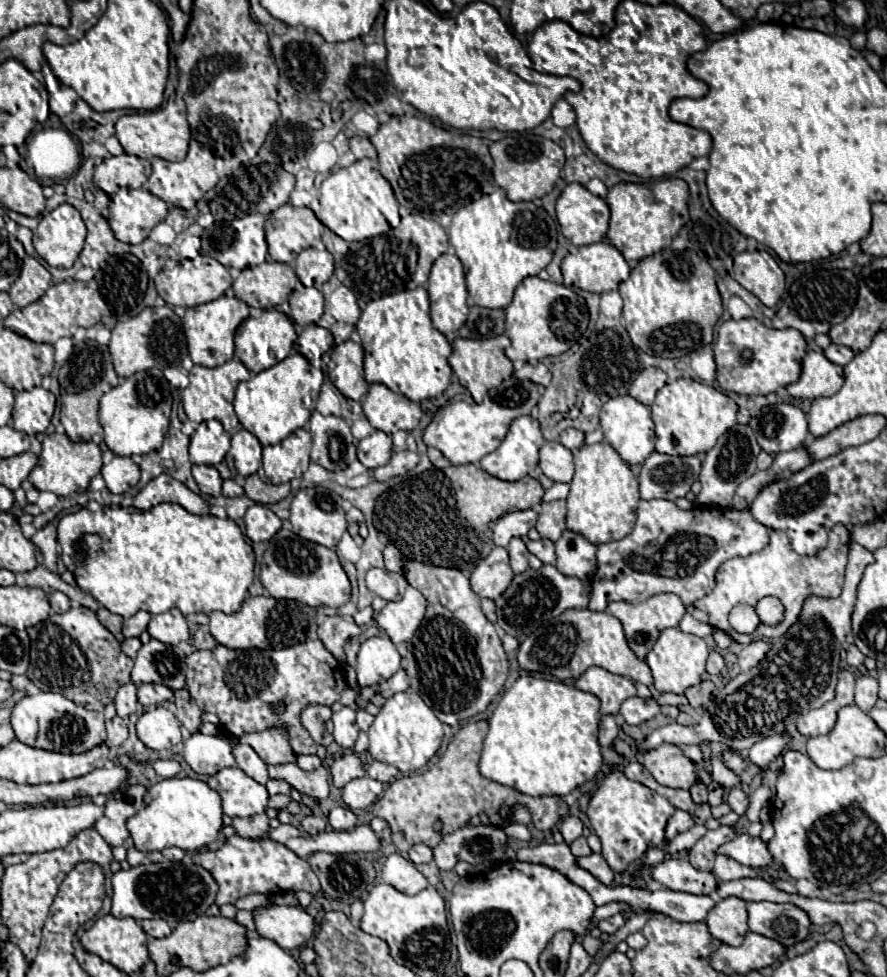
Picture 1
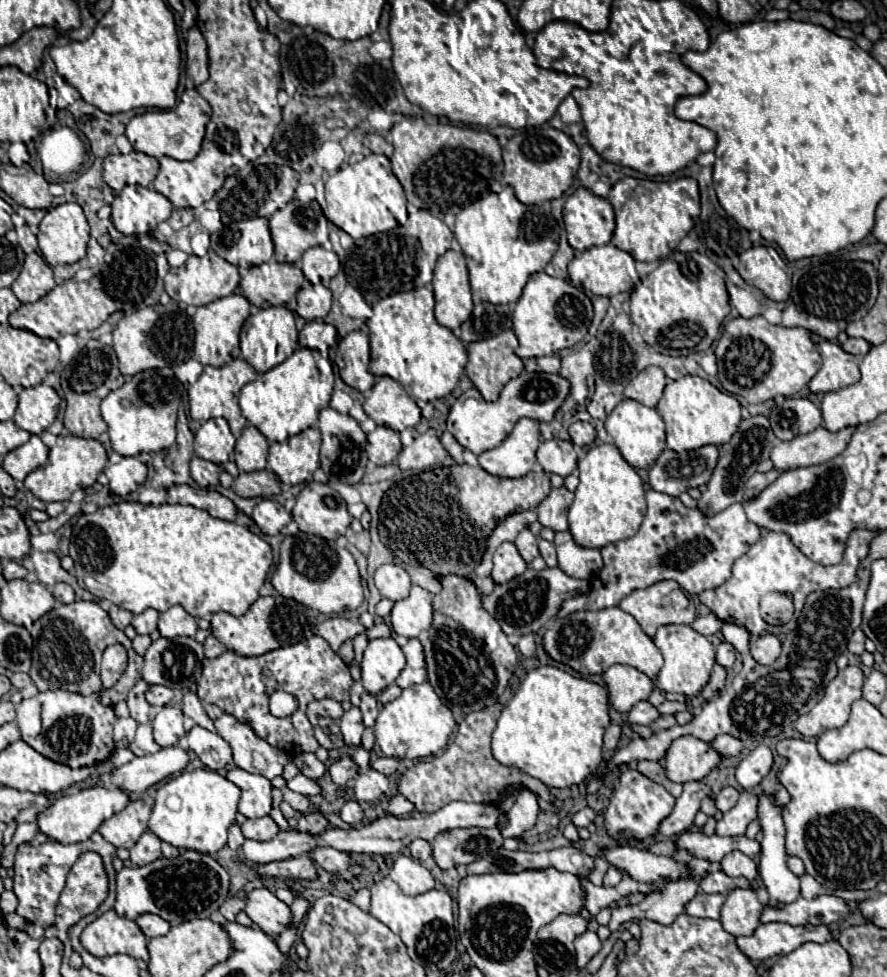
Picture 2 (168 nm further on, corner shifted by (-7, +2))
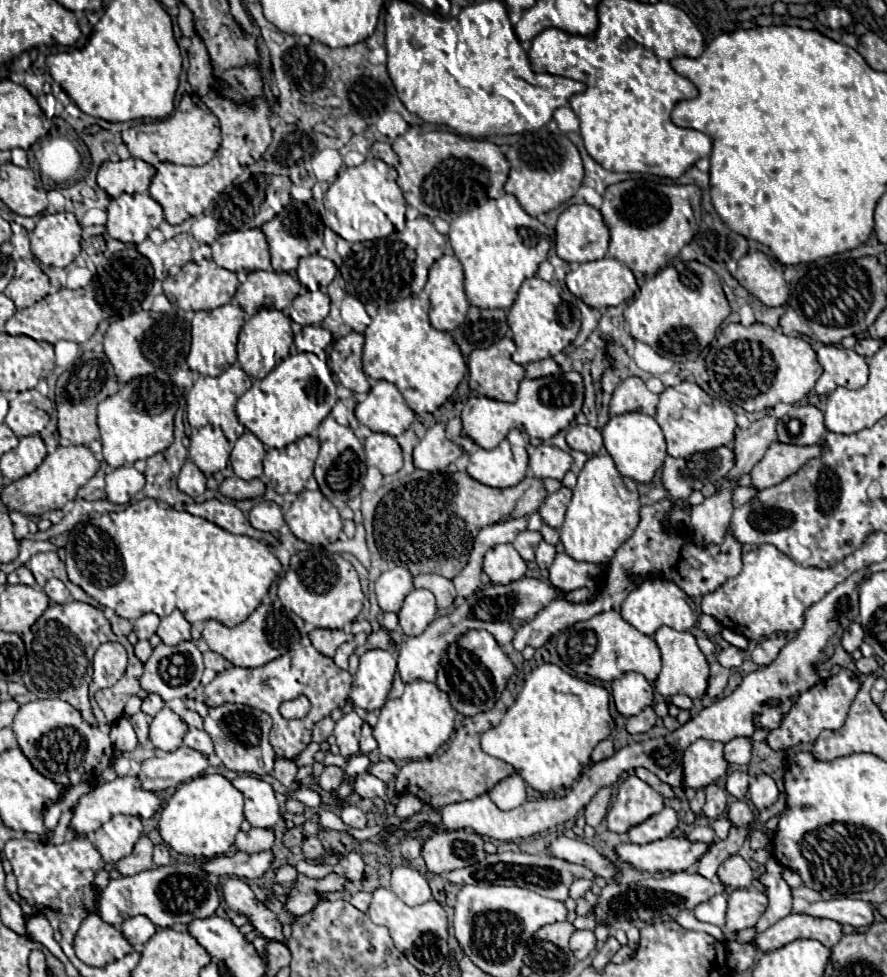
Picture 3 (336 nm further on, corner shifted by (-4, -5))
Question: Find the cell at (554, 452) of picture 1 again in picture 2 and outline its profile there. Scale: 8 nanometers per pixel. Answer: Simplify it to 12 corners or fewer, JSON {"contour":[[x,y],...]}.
{"contour":[[541,441],[537,461],[545,473],[567,477],[577,469],[571,441]]}

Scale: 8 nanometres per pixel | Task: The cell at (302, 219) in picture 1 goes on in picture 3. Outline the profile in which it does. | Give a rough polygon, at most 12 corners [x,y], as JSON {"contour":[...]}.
{"contour":[[292,200],[262,226],[272,268],[292,272],[322,248],[316,210]]}

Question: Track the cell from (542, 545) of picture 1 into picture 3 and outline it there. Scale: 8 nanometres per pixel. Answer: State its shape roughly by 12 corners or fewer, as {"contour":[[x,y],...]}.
{"contour":[[546,542],[536,548],[536,564],[550,568],[556,548]]}

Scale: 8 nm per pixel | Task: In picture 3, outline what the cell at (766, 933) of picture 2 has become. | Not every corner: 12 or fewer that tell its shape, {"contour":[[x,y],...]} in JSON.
{"contour":[[788,914],[750,940],[760,952],[774,952],[810,938],[832,948],[842,926],[806,914]]}

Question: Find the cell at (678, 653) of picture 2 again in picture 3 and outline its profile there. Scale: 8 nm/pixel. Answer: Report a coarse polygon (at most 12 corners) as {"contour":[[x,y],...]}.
{"contour":[[656,630],[664,698],[702,698],[708,660],[690,632]]}

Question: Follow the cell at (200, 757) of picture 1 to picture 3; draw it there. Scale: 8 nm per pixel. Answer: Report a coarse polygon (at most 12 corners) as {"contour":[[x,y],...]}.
{"contour":[[190,728],[184,744],[204,756],[214,754],[212,738]]}

